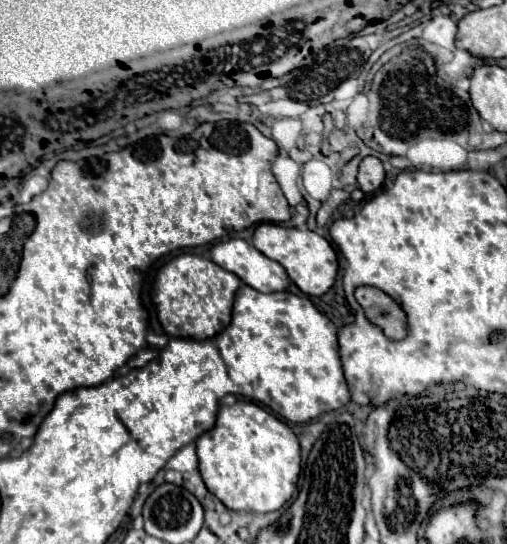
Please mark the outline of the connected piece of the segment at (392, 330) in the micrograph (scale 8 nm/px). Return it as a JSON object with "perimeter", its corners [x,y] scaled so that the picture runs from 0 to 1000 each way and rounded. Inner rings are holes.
{"perimeter":[[[708,526],[700,548],[720,570],[724,588],[751,603],[767,625],[795,625],[803,618],[803,577],[767,540],[736,526]]]}

